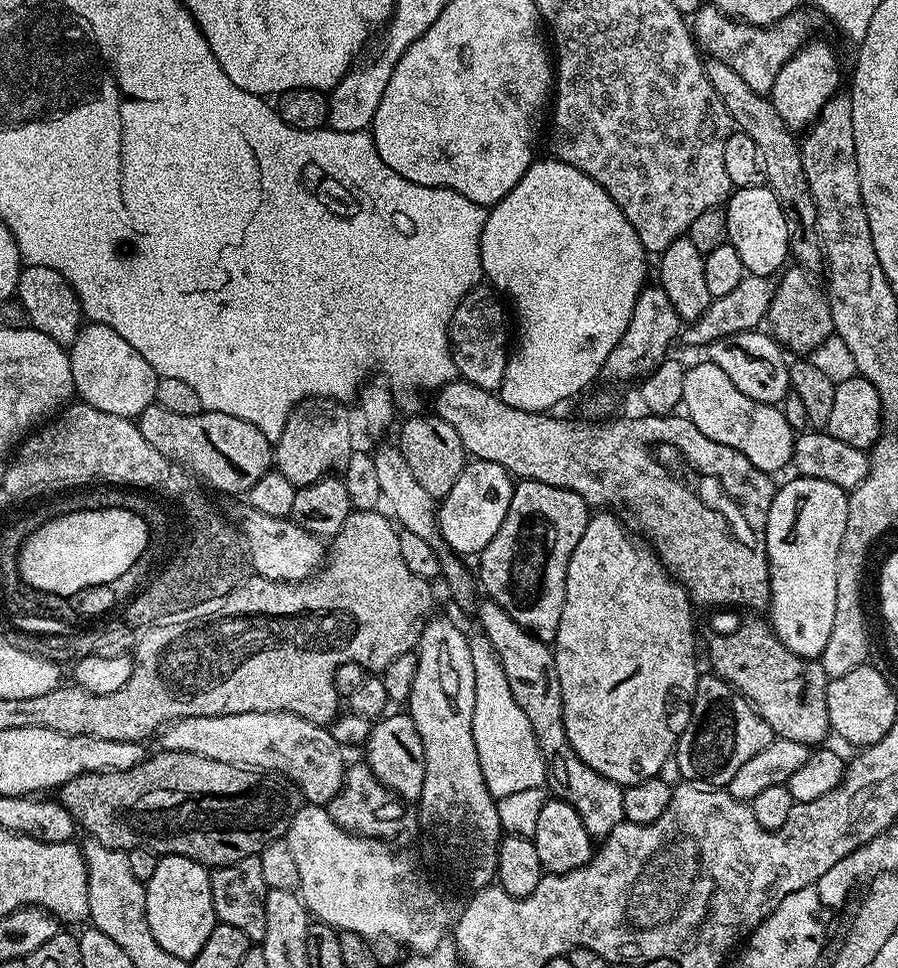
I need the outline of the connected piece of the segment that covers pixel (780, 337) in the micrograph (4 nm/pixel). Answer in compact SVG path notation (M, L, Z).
M788 266L779 273L776 280L776 293L768 307L766 317L771 335L777 344L783 346L792 354L812 354L815 348L820 348L828 339L833 339L832 311L828 305L825 289L816 285L817 277L799 266Z

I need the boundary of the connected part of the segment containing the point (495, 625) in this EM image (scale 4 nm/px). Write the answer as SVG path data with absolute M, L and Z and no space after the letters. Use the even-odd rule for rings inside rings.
M481 599L479 608L479 631L493 644L493 650L504 667L514 701L518 702L530 720L534 737L544 755L546 784L551 795L572 804L574 810L578 810L578 818L582 818L582 826L586 826L591 836L608 836L616 826L625 823L622 810L624 788L610 782L610 778L602 778L602 774L590 770L590 766L586 766L586 762L574 754L566 738L566 726L562 722L562 694L553 649L545 641L531 636L525 628L518 626L518 622L514 622L514 618L510 618L510 614L506 614L506 610L502 610L502 606L492 600Z

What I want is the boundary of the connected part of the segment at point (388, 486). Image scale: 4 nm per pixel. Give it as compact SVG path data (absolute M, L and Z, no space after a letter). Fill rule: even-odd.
M395 443L384 444L380 449L375 449L372 457L378 473L378 486L382 486L380 498L386 508L388 504L387 511L391 519L398 522L403 531L418 534L418 538L430 542L430 546L436 551L436 556L440 560L440 576L448 583L448 592L452 595L453 602L460 608L468 608L472 603L473 607L478 600L477 581L473 573L472 576L468 573L467 566L463 564L465 561L444 543L443 535L437 524L437 501L430 494L426 494L426 489L418 483L418 478L414 478L410 466L406 466L406 458L402 458L400 449Z

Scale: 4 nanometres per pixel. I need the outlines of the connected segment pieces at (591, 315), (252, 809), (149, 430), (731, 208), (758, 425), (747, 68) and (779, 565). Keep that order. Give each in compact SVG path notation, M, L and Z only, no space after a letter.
M555 158L547 159L537 159L514 190L491 205L480 239L483 275L510 304L512 299L516 307L514 320L520 323L520 341L517 344L515 341L511 349L498 395L518 410L543 413L578 395L592 379L600 376L606 358L618 346L618 338L626 334L636 299L646 284L642 269L616 268L616 264L632 264L645 255L634 226L618 210L618 202L594 178L582 174L582 170Z
M156 750L156 753L145 755L144 761L130 770L121 772L87 772L70 782L66 782L58 789L58 799L64 808L70 812L81 829L89 833L91 839L107 848L119 848L127 850L130 848L149 848L157 854L171 854L173 856L185 856L194 862L203 864L211 870L230 866L230 862L242 862L242 858L259 856L260 851L265 848L271 840L278 840L288 835L290 822L294 822L294 814L302 806L302 797L298 786L291 780L277 779L271 772L261 772L254 768L242 768L239 764L227 764L226 762L214 762L214 758L202 758L202 754L186 754L185 752L166 752Z
M156 403L146 406L135 424L154 446L173 465L189 464L192 472L200 480L205 480L212 488L220 492L240 492L246 494L262 474L266 474L274 464L274 444L250 422L234 418L234 414L217 412L199 412L193 416L173 414L171 410L162 410Z
M768 187L735 189L726 201L726 222L728 243L738 250L747 275L772 278L789 263L786 218L782 206L778 206L778 198L774 198Z
M711 362L703 363L687 369L686 383L682 385L682 408L688 419L702 430L702 434L706 434L706 438L746 454L746 458L750 458L750 462L763 472L777 474L784 467L787 469L792 462L797 433L790 422L786 422L783 411L777 405L746 398L746 394L726 378L721 368Z
M710 2L697 9L690 20L690 31L699 47L713 60L726 62L730 70L734 70L746 81L750 90L771 93L774 78L778 78L778 70L786 64L795 52L800 51L809 39L808 16L804 10L797 10L782 18L777 24L769 24L767 28L757 24L745 24L718 10Z
M797 475L796 480L781 483L776 490L776 497L772 500L770 514L766 522L766 550L768 551L768 595L766 612L770 617L772 629L776 636L794 654L804 656L808 660L815 660L826 650L826 642L830 642L830 630L834 627L834 598L836 597L836 567L838 566L838 550L842 546L842 534L846 534L846 514L848 513L849 493L845 489L834 486L834 482L822 482L822 478L806 478Z

